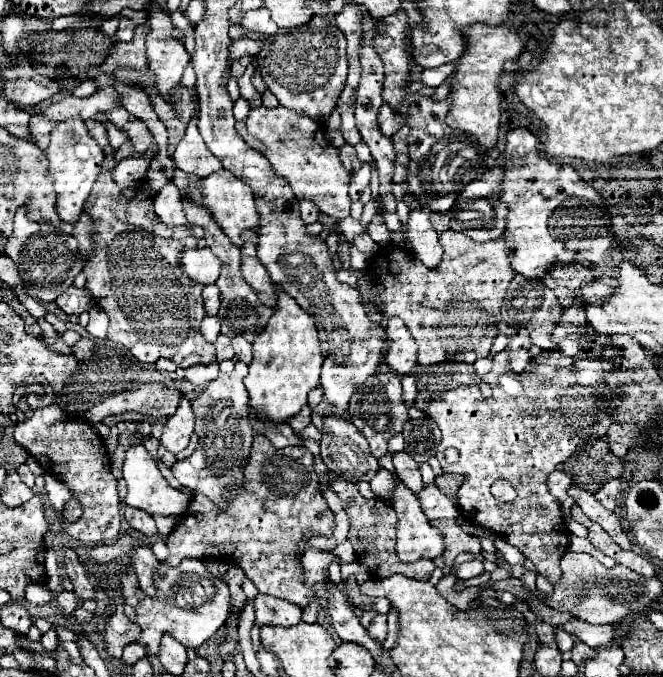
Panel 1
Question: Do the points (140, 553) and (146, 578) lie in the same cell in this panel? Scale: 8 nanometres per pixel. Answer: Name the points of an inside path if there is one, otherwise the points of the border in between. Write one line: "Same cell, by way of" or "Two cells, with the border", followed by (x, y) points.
Same cell, by way of (151, 565)

